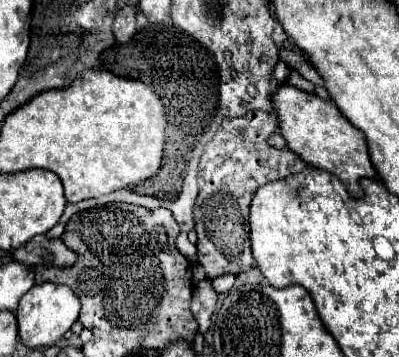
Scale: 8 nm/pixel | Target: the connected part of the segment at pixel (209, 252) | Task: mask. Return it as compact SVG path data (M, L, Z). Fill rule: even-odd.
M250 112L244 118L228 118L204 148L198 170L200 194L194 208L194 222L198 234L198 262L204 266L208 280L230 270L232 262L222 252L224 246L250 248L248 208L254 190L266 182L298 174L308 166L292 150L278 150L268 144L268 138L276 132L276 122L276 114L272 112Z

